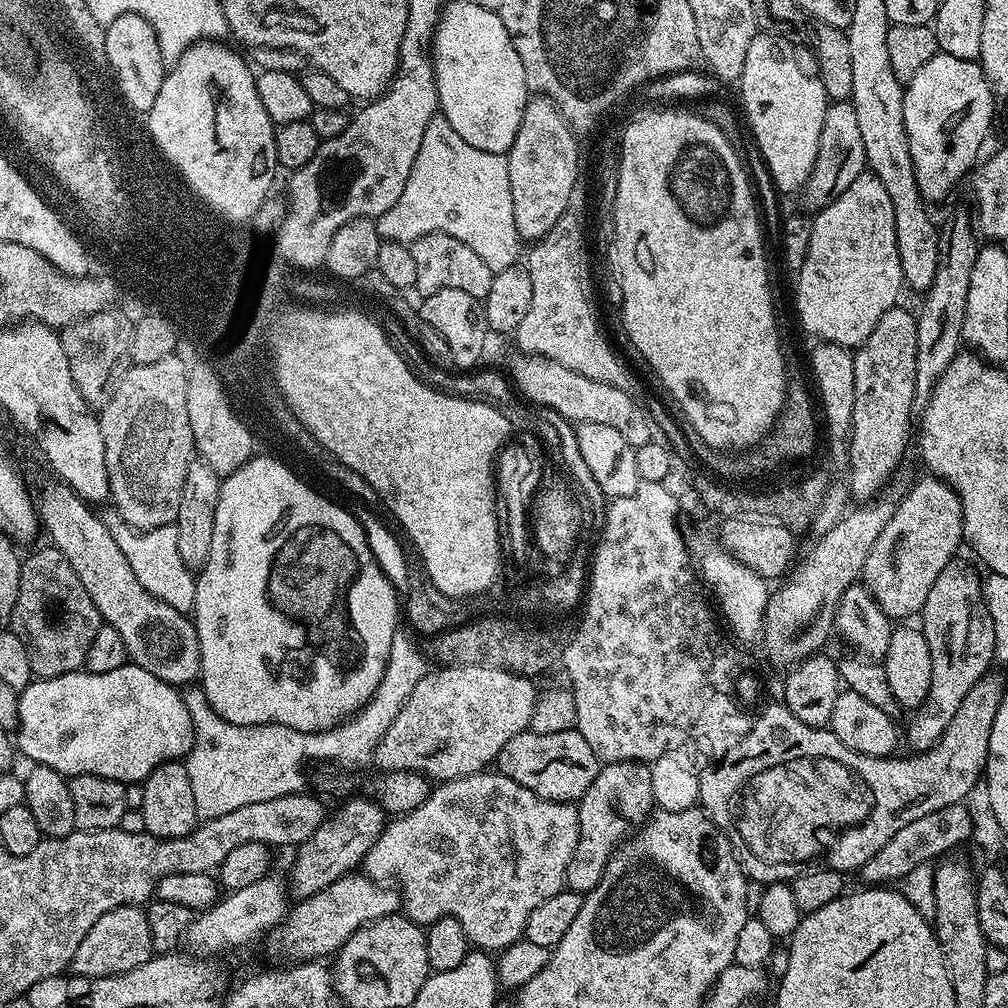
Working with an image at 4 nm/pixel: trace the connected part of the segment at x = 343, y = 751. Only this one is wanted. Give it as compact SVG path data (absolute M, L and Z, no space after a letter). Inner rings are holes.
M397 627L384 677L368 705L343 724L324 732L303 732L280 723L231 724L210 706L203 688L185 687L182 695L194 722L194 746L183 763L190 774L190 791L194 794L197 817L201 821L213 820L222 814L230 814L230 810L238 810L238 806L250 806L250 802L270 802L270 798L293 795L303 789L300 787L304 784L307 760L325 760L344 768L356 768L367 760L369 763L376 755L382 734L390 730L390 722L398 718L398 710L406 706L406 698L414 694L414 686L418 686L430 670L429 661L426 656L424 661L415 639L417 637L407 627Z

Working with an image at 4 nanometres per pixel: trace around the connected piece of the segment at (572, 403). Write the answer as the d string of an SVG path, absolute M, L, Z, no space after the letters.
M516 354L512 360L510 380L525 401L542 408L552 408L559 416L576 424L602 422L602 426L618 430L618 434L622 434L622 438L626 438L634 449L646 446L646 442L654 438L652 419L643 403L636 404L631 391L586 378L586 374L578 374L545 356Z

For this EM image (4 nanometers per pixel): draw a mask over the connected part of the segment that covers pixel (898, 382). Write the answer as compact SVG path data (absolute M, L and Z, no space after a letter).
M903 306L886 310L878 318L878 326L870 330L870 338L860 343L854 352L854 418L852 435L848 438L848 459L846 466L852 470L850 492L857 501L868 502L896 472L896 467L908 452L908 439L912 436L912 412L916 402L916 363L918 362L918 330L916 316Z

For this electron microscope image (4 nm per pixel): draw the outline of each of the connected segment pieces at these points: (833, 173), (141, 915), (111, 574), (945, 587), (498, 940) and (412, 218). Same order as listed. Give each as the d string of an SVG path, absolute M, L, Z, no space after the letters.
M833 101L823 120L822 135L819 138L818 158L815 159L815 168L810 178L804 184L801 198L805 204L819 210L832 204L834 198L846 187L850 186L858 174L865 171L865 151L863 149L862 133L859 131L858 118L851 101Z
M127 904L102 914L102 918L98 918L98 922L86 930L86 938L82 938L78 950L74 950L70 972L85 976L88 982L101 980L107 976L126 974L145 964L153 955L147 911L135 904Z
M49 478L45 484L34 488L34 503L38 511L39 523L42 525L43 531L45 528L49 538L52 539L49 540L51 547L57 548L66 558L66 562L70 562L70 566L74 566L74 574L78 574L78 582L82 582L82 586L86 586L86 594L90 594L101 621L114 626L114 630L118 630L122 642L126 642L129 661L142 666L142 670L150 670L150 674L154 674L154 678L162 678L162 682L167 684L173 686L191 685L200 674L200 647L196 637L195 623L185 613L174 610L172 606L166 606L166 602L154 598L154 594L150 594L146 590L146 586L142 586L142 582L138 582L134 570L130 570L130 562L126 562L126 554L122 554L118 542L114 542L112 528L109 525L104 525L92 513L95 511L90 507L88 501L80 497L71 486Z
M953 562L946 566L946 570L942 570L942 574L938 574L930 595L926 597L922 619L924 619L922 631L930 646L932 673L930 674L930 694L926 694L922 706L911 713L912 721L908 724L908 744L912 747L909 749L916 754L928 752L936 745L938 738L946 734L946 726L950 726L954 713L958 710L958 706L962 706L966 694L970 694L974 682L989 675L991 668L988 667L996 660L994 622L984 602L982 576L979 576L970 565Z
M498 770L475 772L472 776L463 776L437 783L429 791L428 797L417 808L389 819L385 823L378 842L374 842L374 846L370 846L370 850L364 856L362 872L371 880L391 882L395 885L400 893L403 915L416 924L427 926L438 922L438 918L446 918L447 916L458 918L469 945L473 949L496 954L523 937L526 930L526 918L530 918L532 911L538 906L542 906L542 902L546 902L546 898L554 898L554 894L565 891L566 870L570 866L570 858L574 858L574 850L580 841L579 813L579 807L575 803L542 798L538 794L526 790L526 786L514 782L508 776L503 776Z
M438 114L430 126L426 126L426 134L422 134L422 146L418 146L418 158L414 158L414 170L410 170L410 178L406 178L402 198L398 198L390 210L378 217L378 227L384 240L397 240L406 245L431 232L450 234L450 238L458 238L458 242L466 242L470 250L475 250L482 257L482 262L490 266L493 274L506 270L522 247L520 235L514 226L507 155L490 154L486 150L478 150L478 146L470 146L470 142L462 139L458 130L446 122L444 115Z

